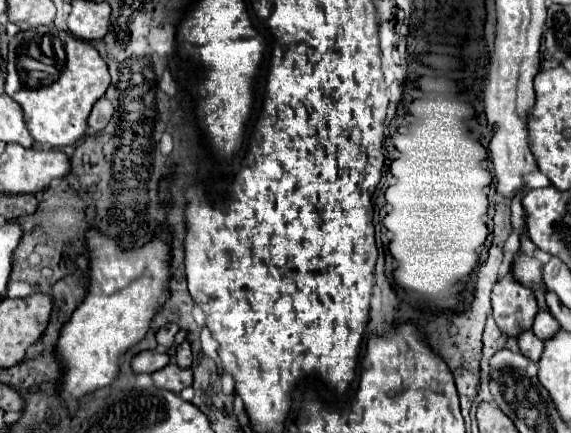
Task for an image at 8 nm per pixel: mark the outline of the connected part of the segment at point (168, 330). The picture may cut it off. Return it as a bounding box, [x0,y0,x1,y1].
[155,324,179,348]

